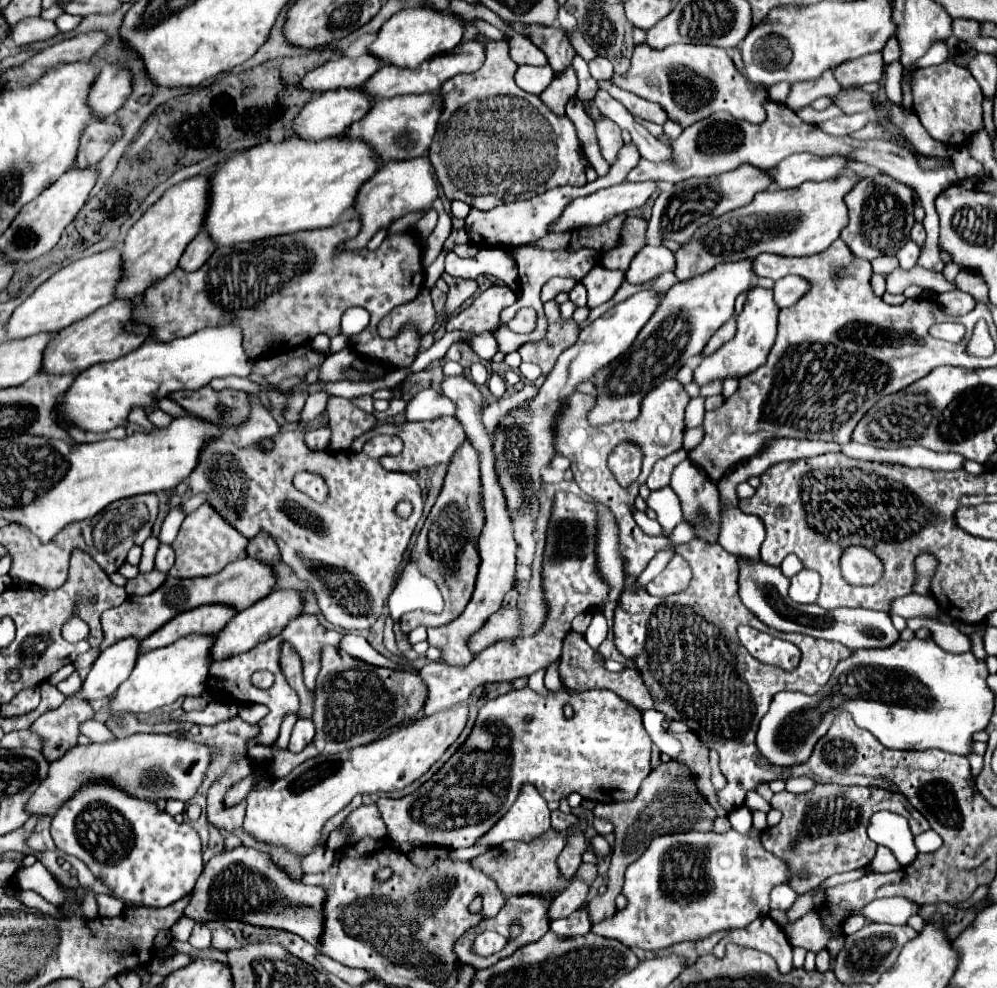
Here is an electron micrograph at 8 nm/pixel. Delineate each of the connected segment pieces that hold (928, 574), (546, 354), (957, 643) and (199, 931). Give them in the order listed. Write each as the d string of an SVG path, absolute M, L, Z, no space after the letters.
M919 553L915 559L915 585L913 591L919 595L931 595L931 579L937 571L937 557L931 553Z
M555 301L545 303L545 315L547 315L547 323L549 323L545 337L537 343L537 347L533 347L531 357L525 349L519 349L519 353L523 355L523 361L537 363L541 367L541 371L547 375L553 369L557 355L561 351L565 351L565 347L571 347L577 341L579 325L573 319L563 321L559 317L559 305Z
M909 619L907 625L913 631L919 629L919 627L927 627L935 635L937 645L941 645L945 651L951 651L951 653L971 651L971 639L969 639L969 635L963 635L955 625L941 625L941 623L925 621L925 619Z
M195 923L195 929L189 937L189 943L193 949L209 949L211 947L211 933L203 923Z

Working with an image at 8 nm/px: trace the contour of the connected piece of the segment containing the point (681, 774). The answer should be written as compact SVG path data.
M667 761L655 767L645 783L641 785L639 793L621 803L601 803L593 809L593 815L599 819L605 819L613 823L615 827L615 851L611 857L611 867L607 875L607 891L603 895L593 897L585 907L589 911L591 925L597 925L605 919L611 919L617 913L615 907L615 897L623 889L623 875L629 863L633 863L643 851L645 845L655 837L655 835L667 835L667 833L685 833L685 831L713 831L713 821L717 817L715 809L705 801L705 797L693 787L697 785L697 777L687 769L685 763L681 761Z

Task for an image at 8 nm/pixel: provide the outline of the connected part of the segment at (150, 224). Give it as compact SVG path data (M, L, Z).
M203 175L173 185L129 229L121 245L121 279L119 285L115 287L115 299L125 299L125 301L139 299L155 281L175 271L183 249L201 231L201 223L205 219L203 211L207 207L207 187L209 187L209 179Z

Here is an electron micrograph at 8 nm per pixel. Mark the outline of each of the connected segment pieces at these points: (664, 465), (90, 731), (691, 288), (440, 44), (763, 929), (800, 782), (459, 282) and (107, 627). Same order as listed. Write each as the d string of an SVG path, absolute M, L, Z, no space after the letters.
M680 449L657 461L646 482L650 490L655 491L668 486L671 481L673 469L675 469L683 459L687 459L687 452L684 449Z
M93 719L83 721L83 723L79 725L79 731L81 731L85 737L89 737L91 741L99 741L99 743L115 739L115 735L109 731L107 725L103 725L103 723L99 723L99 721L93 721Z
M749 257L733 263L719 263L699 277L675 283L661 297L657 311L645 323L629 351L595 375L593 383L597 387L597 407L589 413L589 423L601 425L637 417L639 403L651 387L657 387L657 383L663 383L665 379L673 379L689 357L699 355L709 337L733 315L737 295L751 291L757 285L753 261L755 259Z
M423 5L417 9L399 11L389 21L385 21L377 33L377 39L369 45L367 51L385 65L395 65L401 69L417 69L423 61L449 53L461 41L461 35L463 23L455 15L435 11Z
M767 915L757 917L749 927L731 929L727 933L727 937L723 937L715 945L713 955L721 959L725 955L725 945L727 943L739 943L739 945L759 949L759 951L771 955L777 961L777 965L781 967L781 971L791 971L793 969L791 945L789 945L789 941L785 937L785 931Z
M791 777L791 779L787 779L787 787L785 789L791 791L791 793L807 793L815 785L817 783L811 777Z
M445 275L445 281L449 285L449 291L447 291L447 303L445 303L443 315L449 317L465 299L469 299L475 293L477 285L471 279L453 279L449 275Z
M249 557L233 561L223 571L207 575L207 577L193 577L193 579L167 577L165 583L159 589L155 589L151 595L129 597L123 605L107 609L101 615L105 639L99 647L99 651L105 651L107 647L111 647L117 641L127 639L127 637L135 637L141 641L141 639L149 637L153 631L157 631L159 627L163 627L175 615L195 609L195 607L201 607L201 605L227 605L227 607L233 607L235 611L241 611L241 609L253 605L257 599L263 599L265 595L269 595L273 585L275 585L273 569L265 563L259 563Z

